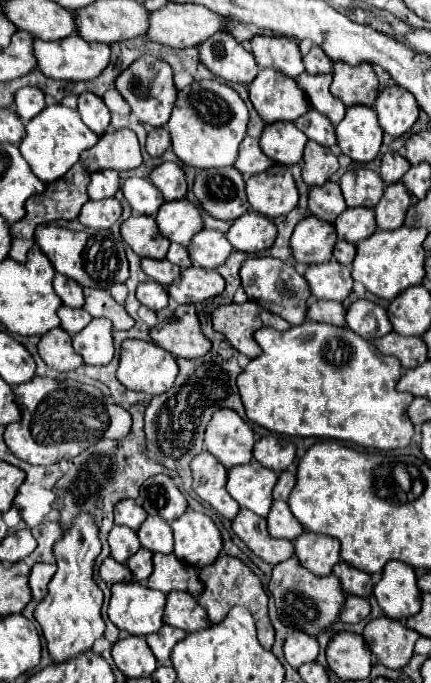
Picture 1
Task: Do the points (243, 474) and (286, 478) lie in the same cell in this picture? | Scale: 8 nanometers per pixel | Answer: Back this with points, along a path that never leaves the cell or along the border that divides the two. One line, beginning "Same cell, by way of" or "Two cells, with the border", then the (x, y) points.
Two cells, with the border (274, 500), (272, 492), (275, 488), (275, 485), (277, 484), (278, 474)

